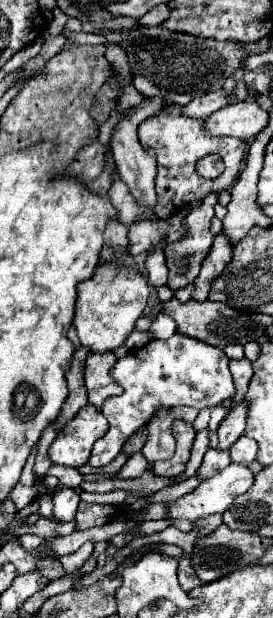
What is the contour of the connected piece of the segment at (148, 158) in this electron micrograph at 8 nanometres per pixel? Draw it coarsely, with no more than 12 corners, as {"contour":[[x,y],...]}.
{"contour":[[145,98],[115,126],[111,152],[137,204],[153,212],[155,156],[137,124],[163,110]]}

